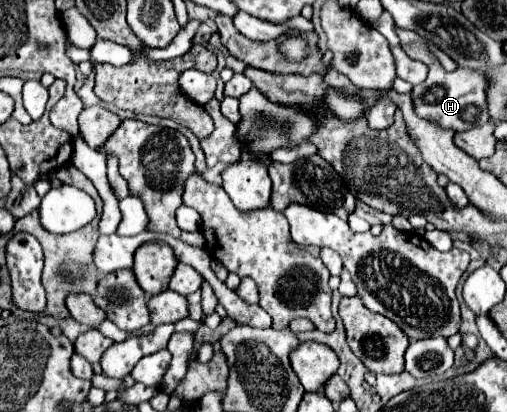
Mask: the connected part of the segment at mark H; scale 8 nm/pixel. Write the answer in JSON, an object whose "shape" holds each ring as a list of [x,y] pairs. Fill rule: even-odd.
{"shape":[[[406,45],[404,51],[408,57],[424,61],[428,65],[428,79],[422,85],[416,85],[412,89],[412,101],[418,117],[424,117],[432,123],[436,123],[442,129],[452,129],[456,133],[468,131],[476,125],[484,125],[488,121],[488,107],[486,107],[486,87],[488,81],[480,71],[458,67],[456,71],[444,71],[436,57],[428,51],[426,45]]]}

